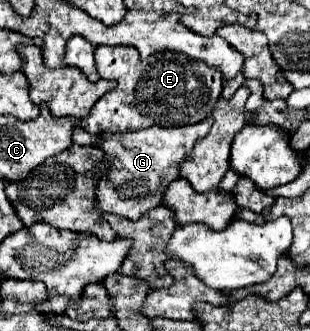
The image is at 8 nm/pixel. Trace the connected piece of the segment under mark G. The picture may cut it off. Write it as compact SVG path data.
M207 116L203 122L183 128L147 128L127 134L101 134L101 150L111 162L109 174L99 182L99 208L103 212L119 214L131 220L143 218L149 210L163 204L167 186L181 176L181 162L193 152L195 142L207 136L213 118Z

